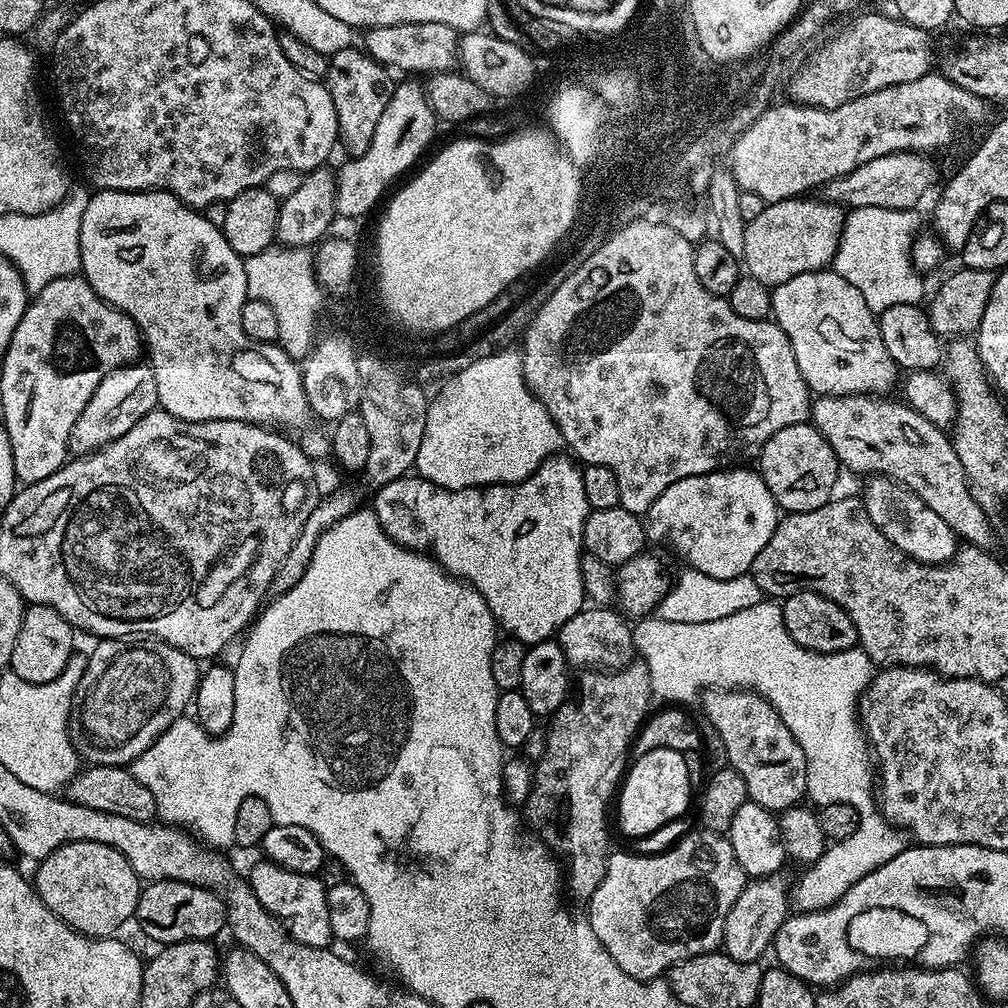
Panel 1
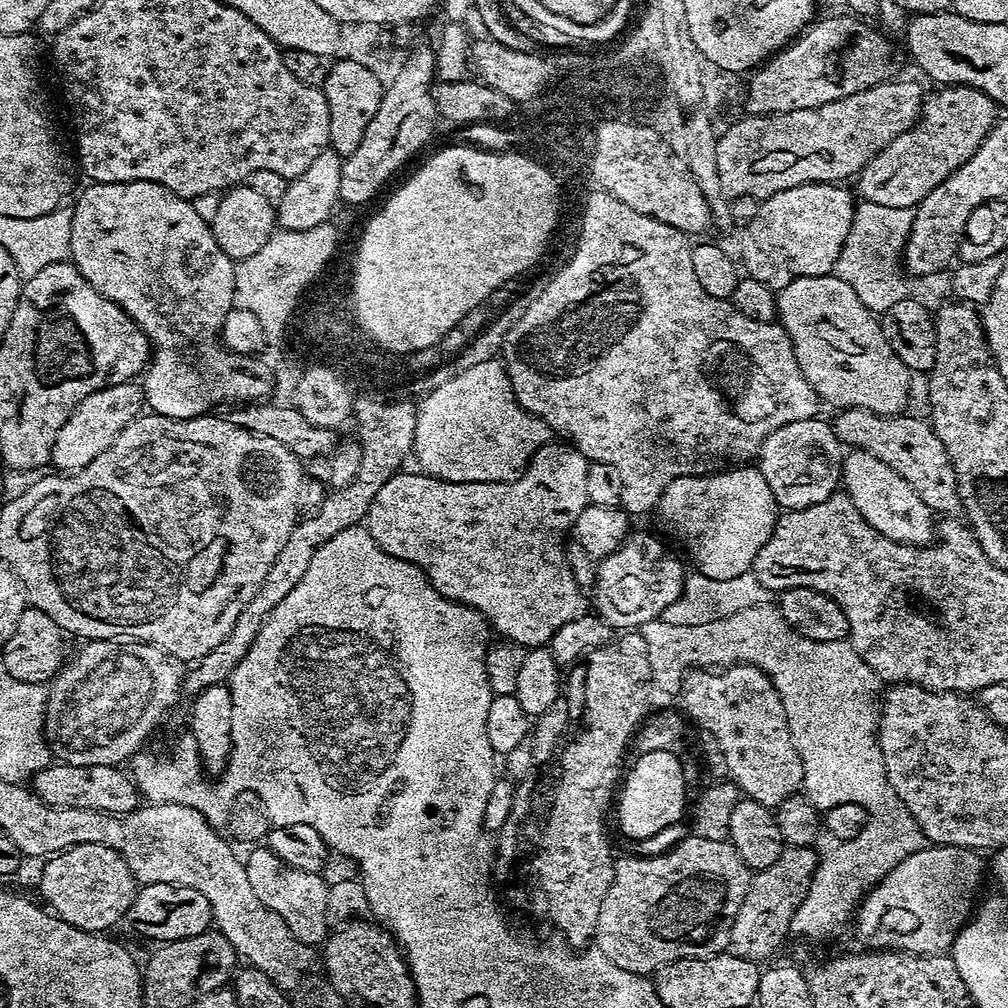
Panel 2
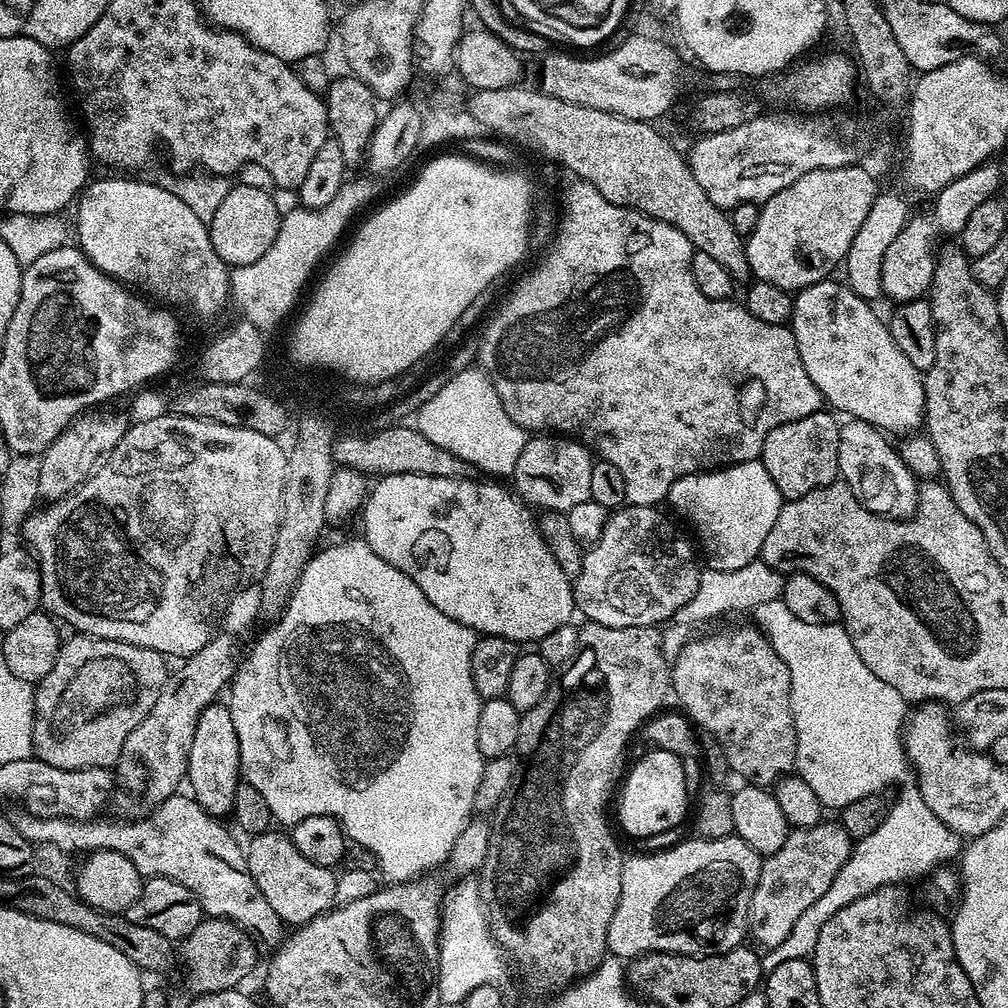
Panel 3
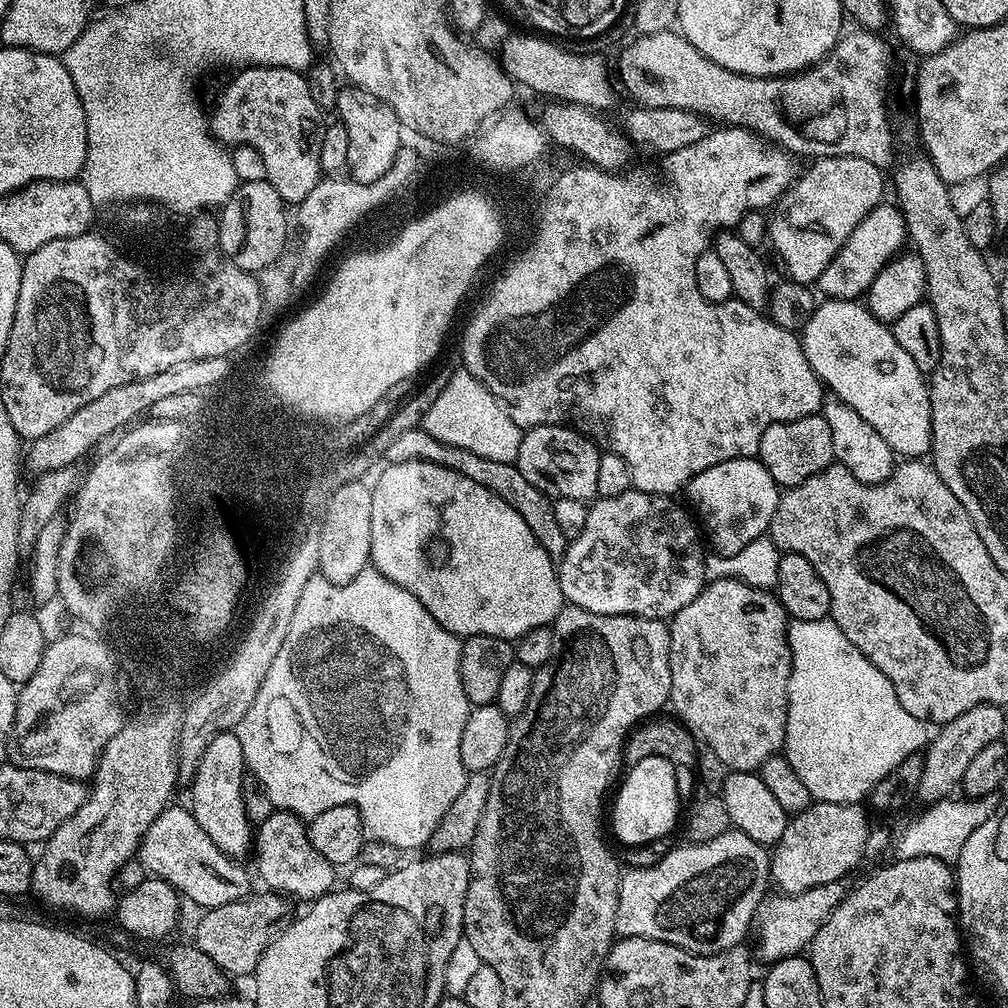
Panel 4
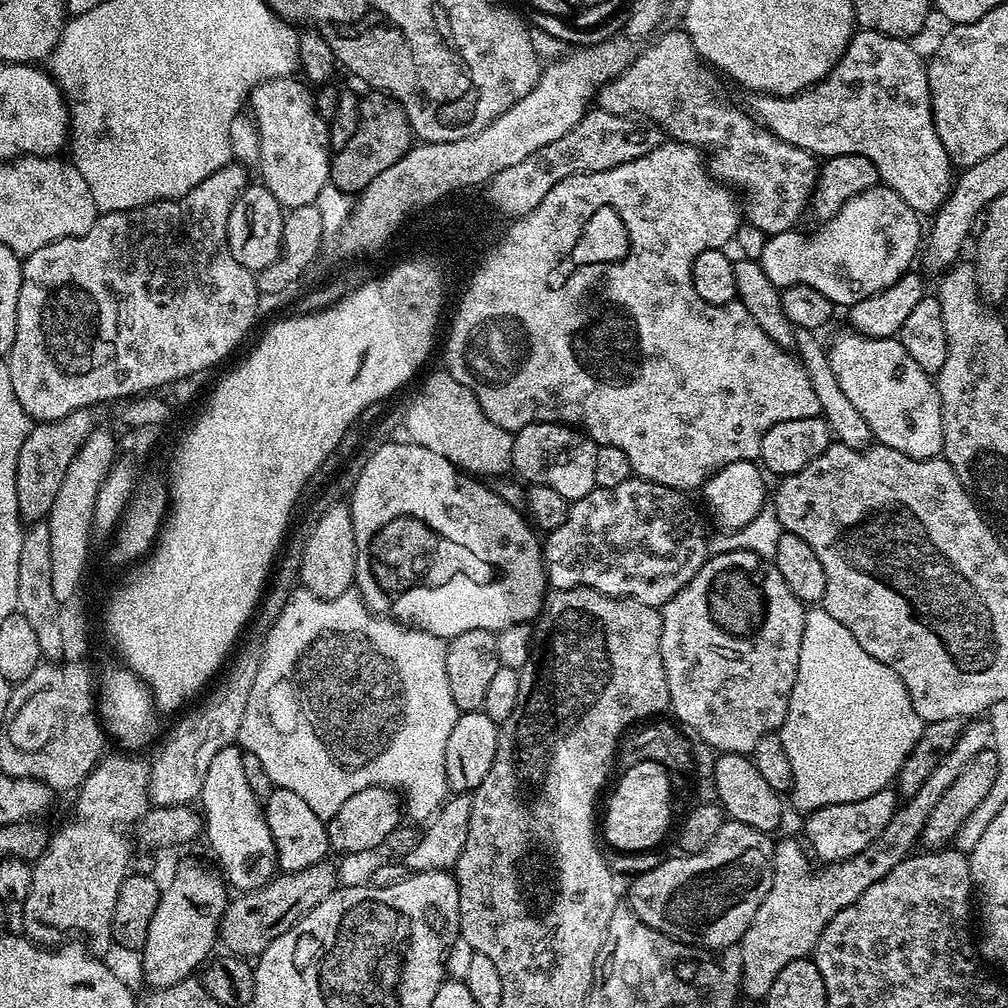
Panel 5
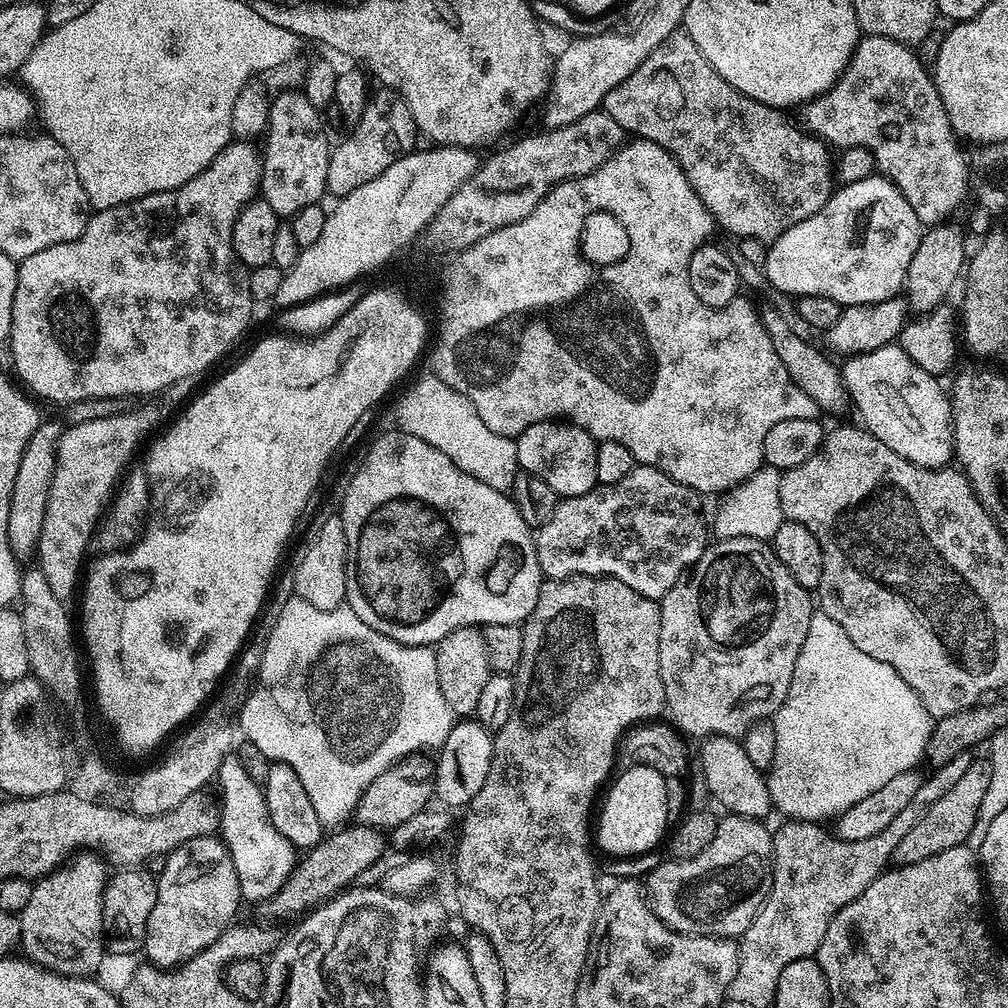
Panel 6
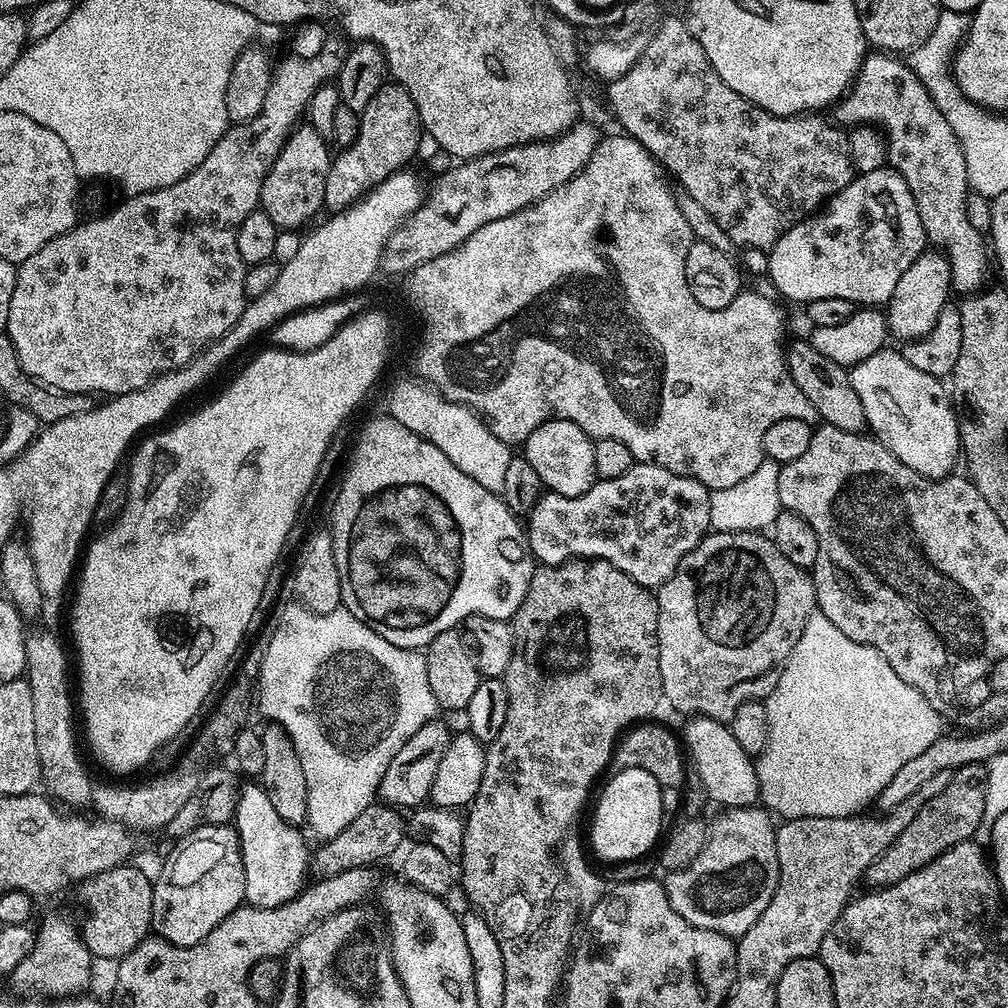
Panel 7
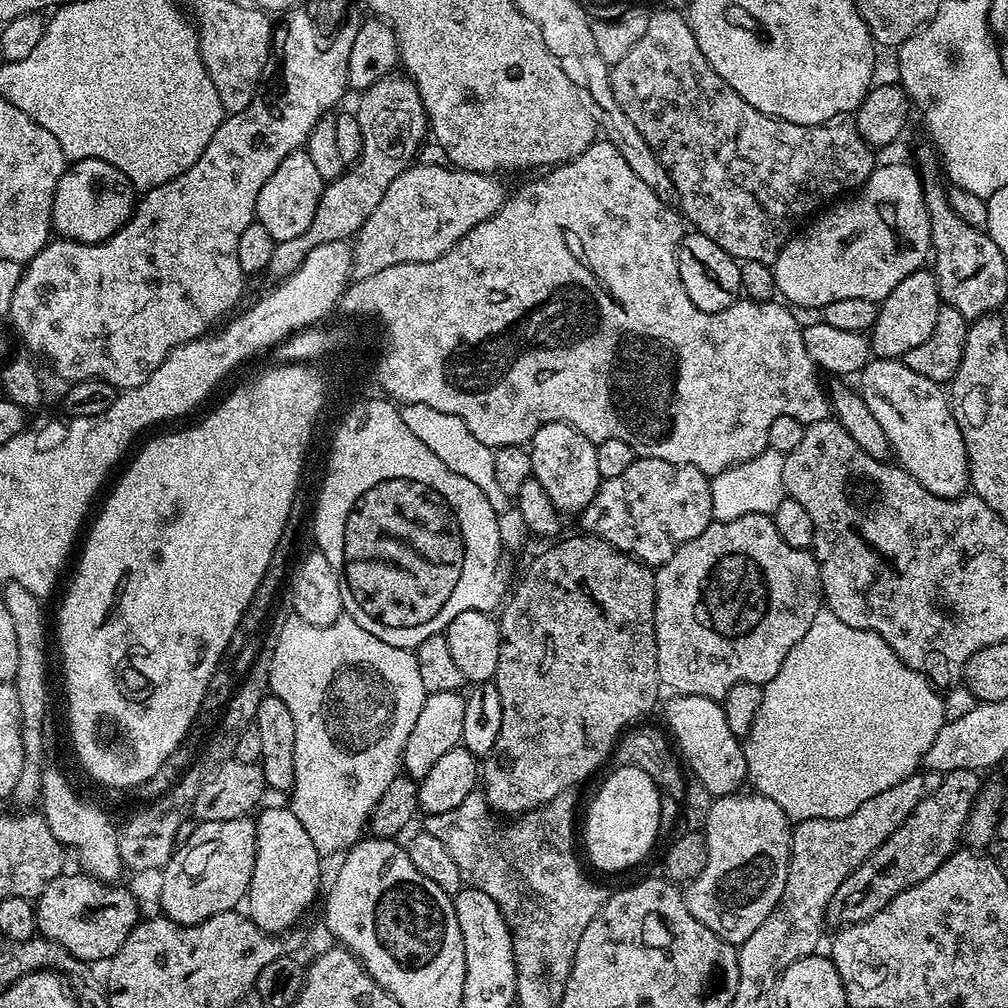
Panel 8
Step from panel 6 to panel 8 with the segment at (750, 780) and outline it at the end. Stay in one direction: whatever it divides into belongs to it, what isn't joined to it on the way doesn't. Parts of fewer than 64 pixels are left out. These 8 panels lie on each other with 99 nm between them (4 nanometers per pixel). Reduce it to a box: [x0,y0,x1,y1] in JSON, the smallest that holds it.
[668,695,748,798]

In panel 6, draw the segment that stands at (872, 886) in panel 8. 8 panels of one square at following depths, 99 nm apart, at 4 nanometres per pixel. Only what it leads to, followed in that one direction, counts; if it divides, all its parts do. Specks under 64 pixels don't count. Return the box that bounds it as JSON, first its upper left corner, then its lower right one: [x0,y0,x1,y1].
[891,759,991,866]

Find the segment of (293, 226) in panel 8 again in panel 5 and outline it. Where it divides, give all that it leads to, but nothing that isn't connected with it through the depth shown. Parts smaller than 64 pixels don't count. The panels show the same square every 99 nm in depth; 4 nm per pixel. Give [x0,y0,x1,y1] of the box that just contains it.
[251,75,332,210]

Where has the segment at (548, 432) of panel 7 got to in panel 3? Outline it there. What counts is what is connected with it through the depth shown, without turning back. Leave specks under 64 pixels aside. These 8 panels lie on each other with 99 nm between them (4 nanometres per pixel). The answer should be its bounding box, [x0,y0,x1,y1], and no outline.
[514,434,593,513]

